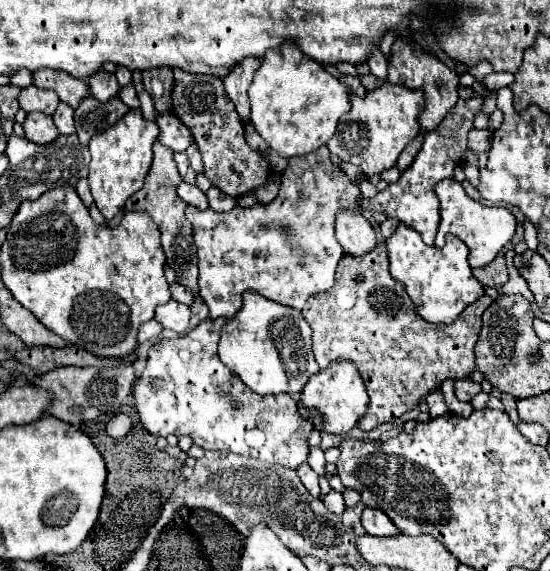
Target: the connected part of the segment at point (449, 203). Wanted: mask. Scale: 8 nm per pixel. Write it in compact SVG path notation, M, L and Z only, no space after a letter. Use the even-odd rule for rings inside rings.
M446 178L442 182L438 182L434 186L434 192L440 200L440 228L434 240L434 246L442 248L444 246L444 236L448 232L452 232L454 236L458 236L468 248L468 262L472 268L476 266L486 266L490 264L496 254L512 240L514 232L516 232L516 218L512 216L512 212L504 206L484 206L472 198L466 196L464 188L460 182L456 182L454 178Z

